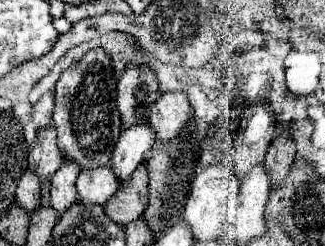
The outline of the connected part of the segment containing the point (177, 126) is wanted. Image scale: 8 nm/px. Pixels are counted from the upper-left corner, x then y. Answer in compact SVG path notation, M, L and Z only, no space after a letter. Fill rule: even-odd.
M181 91L165 93L151 109L149 125L155 131L155 139L169 143L181 135L189 121L189 99Z

